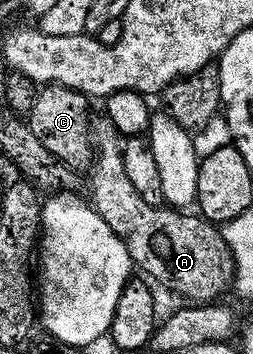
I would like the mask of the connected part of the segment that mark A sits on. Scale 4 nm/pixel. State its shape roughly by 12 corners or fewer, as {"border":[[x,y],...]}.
{"border":[[107,115],[90,123],[92,208],[149,280],[196,305],[236,273],[223,230],[142,198]]}

